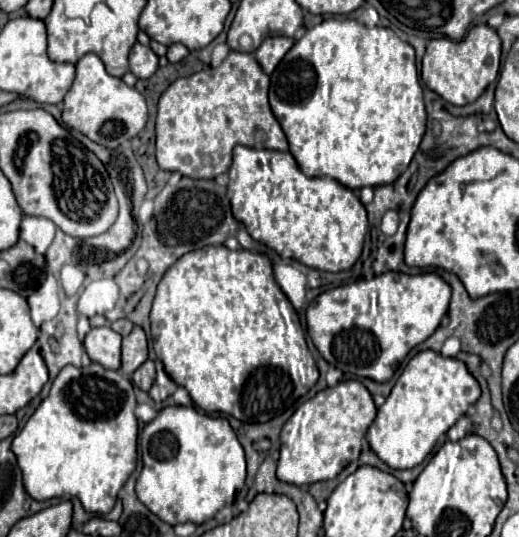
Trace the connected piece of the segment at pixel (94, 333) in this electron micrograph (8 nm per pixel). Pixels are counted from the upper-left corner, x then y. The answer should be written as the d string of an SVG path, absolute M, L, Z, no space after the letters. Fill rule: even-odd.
M111 326L91 328L83 344L93 362L111 370L121 366L121 334L111 330Z

